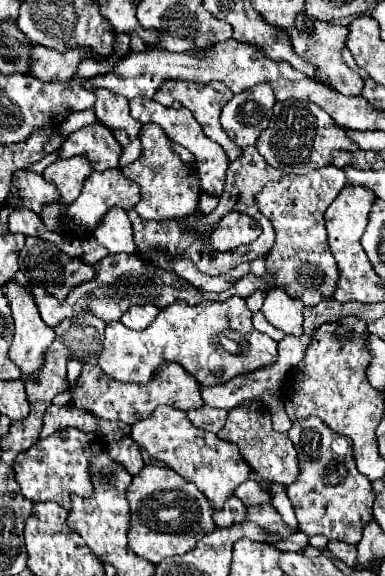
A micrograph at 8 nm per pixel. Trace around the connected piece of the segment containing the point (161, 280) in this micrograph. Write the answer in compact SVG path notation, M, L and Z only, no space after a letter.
M110 254L110 256L102 258L94 268L96 268L96 280L74 288L64 302L58 302L56 298L52 298L42 286L26 284L26 290L32 292L32 296L38 304L42 320L50 328L54 328L58 322L62 322L66 318L76 318L84 310L90 310L92 314L96 314L98 318L102 318L106 322L114 322L114 320L120 320L122 314L134 304L152 304L152 306L164 308L176 300L184 300L192 306L200 304L204 300L218 300L218 294L202 292L200 288L188 284L174 272L162 270L158 266L154 268L152 264L146 264L144 260L140 260L134 254Z

